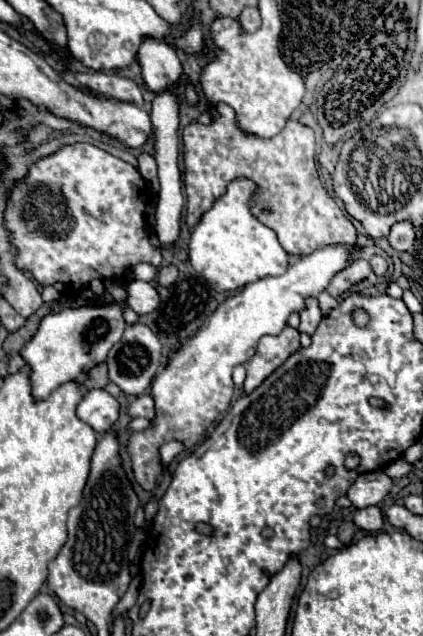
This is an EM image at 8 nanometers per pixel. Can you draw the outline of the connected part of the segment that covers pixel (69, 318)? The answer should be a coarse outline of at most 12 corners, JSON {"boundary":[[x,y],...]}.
{"boundary":[[122,308],[48,314],[20,356],[32,398],[104,362]]}

